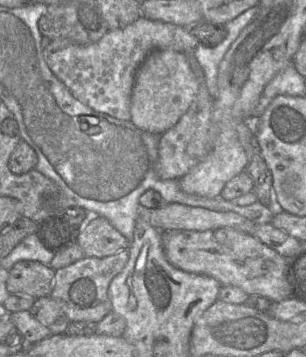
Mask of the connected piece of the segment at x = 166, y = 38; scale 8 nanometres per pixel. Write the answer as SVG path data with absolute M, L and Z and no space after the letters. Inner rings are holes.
M140 17L123 29L108 30L98 42L90 45L78 45L64 38L54 39L43 50L43 56L54 75L80 102L95 111L130 121L135 76L146 57L156 49L192 54L198 44L187 27Z

